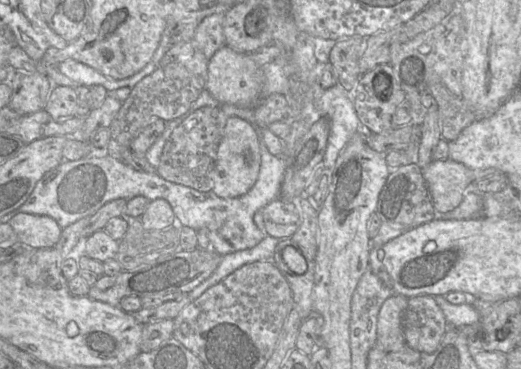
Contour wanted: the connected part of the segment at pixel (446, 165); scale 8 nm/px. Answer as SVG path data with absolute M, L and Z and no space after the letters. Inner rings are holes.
M449 158L432 160L422 168L433 206L439 213L458 207L476 179L490 176L497 171L499 170L496 168L472 170Z

